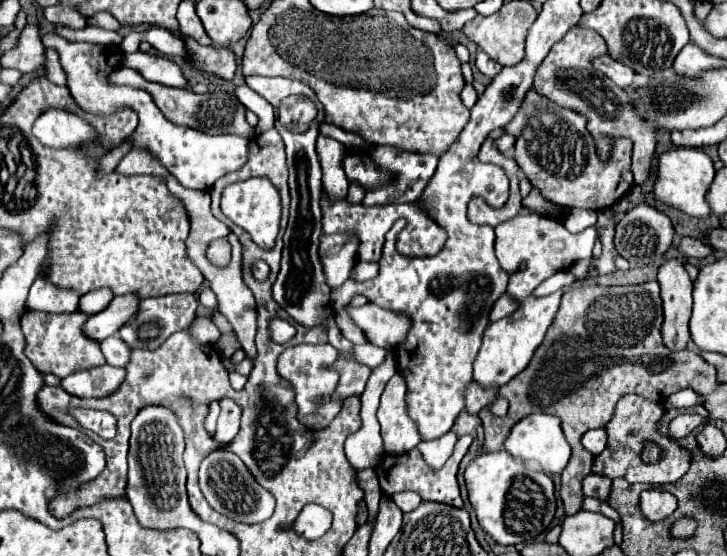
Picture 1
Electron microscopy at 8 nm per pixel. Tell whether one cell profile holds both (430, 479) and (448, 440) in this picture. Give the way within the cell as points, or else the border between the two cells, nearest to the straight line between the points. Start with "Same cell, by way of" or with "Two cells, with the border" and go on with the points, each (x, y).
Two cells, with the border (416, 447), (421, 452), (426, 464), (430, 465), (430, 468), (442, 469), (442, 466), (453, 454), (454, 446), (459, 438)

